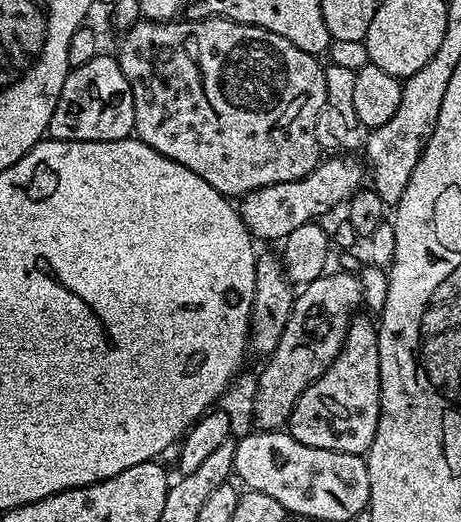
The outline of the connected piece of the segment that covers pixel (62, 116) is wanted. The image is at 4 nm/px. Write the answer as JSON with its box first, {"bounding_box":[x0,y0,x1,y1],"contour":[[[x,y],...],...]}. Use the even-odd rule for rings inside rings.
{"bounding_box":[48,53,134,141],"contour":[[[99,53],[85,65],[77,66],[70,70],[64,79],[62,92],[56,101],[55,112],[48,123],[48,138],[55,140],[75,141],[109,141],[130,138],[134,132],[134,97],[131,96],[129,79],[125,78],[121,66],[114,56]]]}

